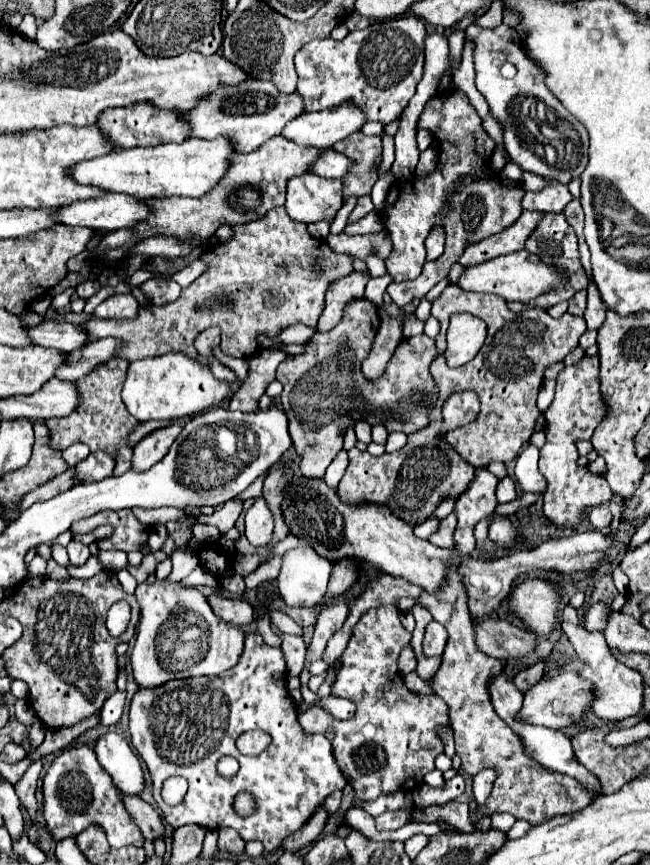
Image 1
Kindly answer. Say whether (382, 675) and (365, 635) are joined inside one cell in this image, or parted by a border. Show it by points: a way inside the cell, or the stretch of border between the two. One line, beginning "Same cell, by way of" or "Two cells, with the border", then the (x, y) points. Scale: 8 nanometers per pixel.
Same cell, by way of (376, 654)

